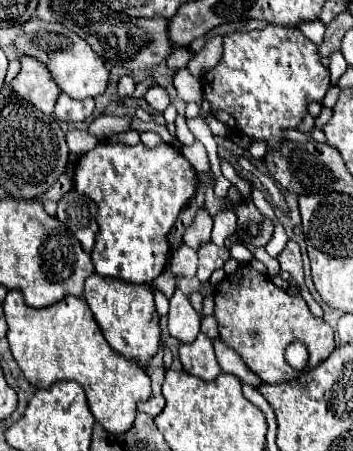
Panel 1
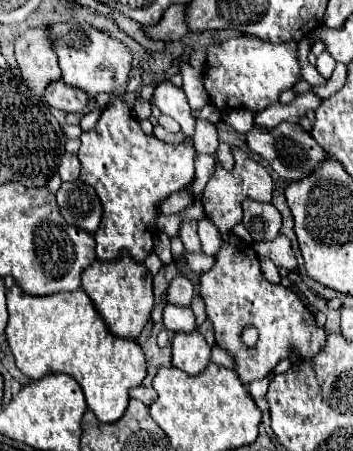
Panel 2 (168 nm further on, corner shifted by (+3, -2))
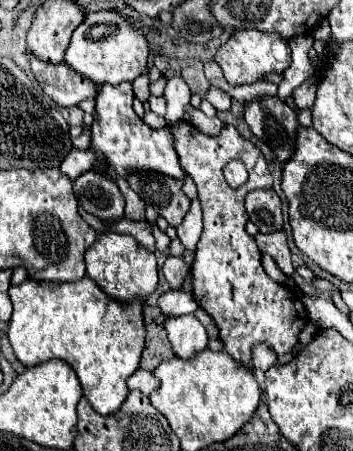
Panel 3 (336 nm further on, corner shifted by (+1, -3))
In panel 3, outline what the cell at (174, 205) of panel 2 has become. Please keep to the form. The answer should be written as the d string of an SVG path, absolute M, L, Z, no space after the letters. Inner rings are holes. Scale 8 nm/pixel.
M142 170L130 172L128 184L148 206L166 218L170 226L178 226L180 220L184 220L184 212L188 212L190 200L182 192L182 180L154 170Z

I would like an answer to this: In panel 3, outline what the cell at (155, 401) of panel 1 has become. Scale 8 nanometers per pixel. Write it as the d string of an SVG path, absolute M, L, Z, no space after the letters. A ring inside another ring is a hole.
M138 368L130 378L128 378L128 388L130 390L140 390L144 392L146 396L150 396L150 392L156 388L158 380L152 376L152 370L144 370L144 368Z

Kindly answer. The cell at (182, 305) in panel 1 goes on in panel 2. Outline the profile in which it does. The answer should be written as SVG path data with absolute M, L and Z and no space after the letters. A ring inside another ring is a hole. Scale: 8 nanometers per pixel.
M168 303L164 309L164 327L172 333L192 333L196 329L192 309Z

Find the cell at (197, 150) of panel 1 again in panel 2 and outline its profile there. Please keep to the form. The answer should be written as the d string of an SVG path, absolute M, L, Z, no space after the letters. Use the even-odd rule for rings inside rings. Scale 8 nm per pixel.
M160 81L152 93L152 105L158 107L164 115L170 115L172 119L176 119L182 127L182 133L186 137L192 137L194 135L194 127L196 127L196 121L194 121L194 115L192 115L192 109L184 97L184 91L176 85L172 85L170 81Z

